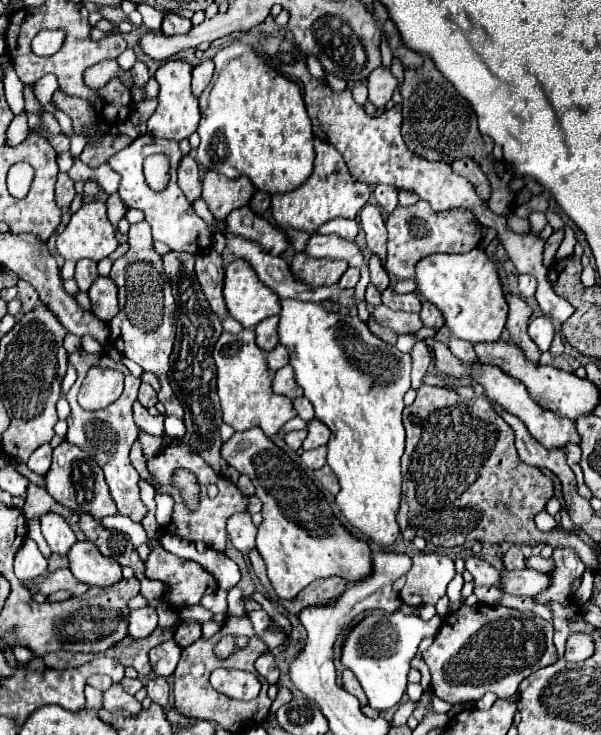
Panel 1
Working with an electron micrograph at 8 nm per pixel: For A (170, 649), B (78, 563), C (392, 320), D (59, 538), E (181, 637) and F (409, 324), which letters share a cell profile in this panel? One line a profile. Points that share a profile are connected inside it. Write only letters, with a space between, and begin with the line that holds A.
A
B
C F
D
E

